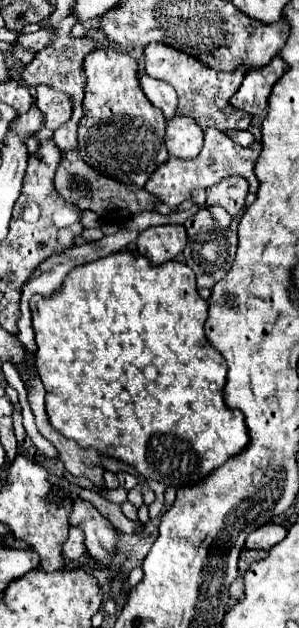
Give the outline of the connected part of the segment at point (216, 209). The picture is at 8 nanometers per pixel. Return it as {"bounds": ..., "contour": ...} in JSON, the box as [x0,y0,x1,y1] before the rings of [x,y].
{"bounds":[208,205,233,229],"contour":[[[212,205],[212,207],[208,207],[208,209],[210,209],[210,214],[214,218],[214,221],[216,221],[222,229],[229,227],[233,218],[227,213],[224,207],[220,207],[220,205]]]}

